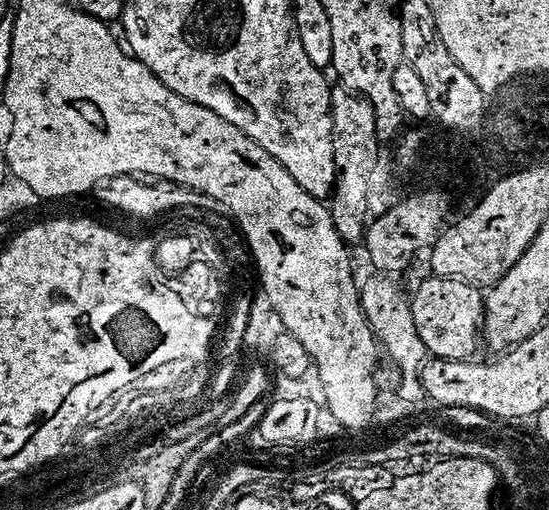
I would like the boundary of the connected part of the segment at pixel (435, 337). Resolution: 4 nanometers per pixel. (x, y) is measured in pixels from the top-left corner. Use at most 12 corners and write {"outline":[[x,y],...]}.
{"outline":[[427,277],[409,298],[426,352],[467,360],[483,290]]}

